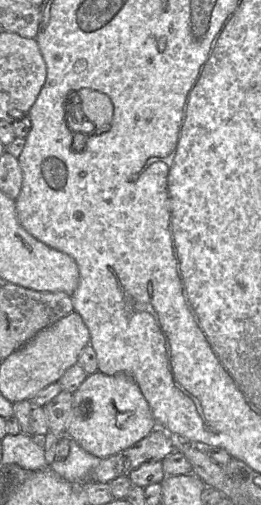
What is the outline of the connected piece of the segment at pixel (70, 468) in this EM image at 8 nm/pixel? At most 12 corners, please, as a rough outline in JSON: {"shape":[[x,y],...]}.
{"shape":[[70,443],[65,460],[48,468],[79,486],[90,481],[90,473],[103,459]]}

